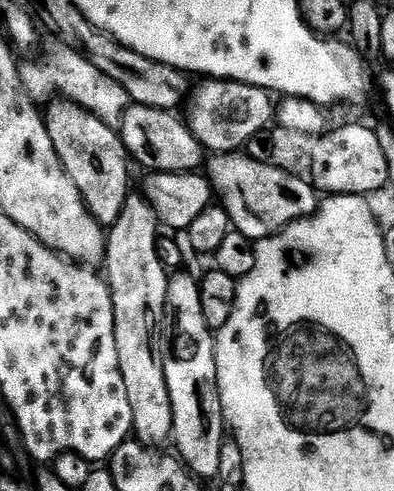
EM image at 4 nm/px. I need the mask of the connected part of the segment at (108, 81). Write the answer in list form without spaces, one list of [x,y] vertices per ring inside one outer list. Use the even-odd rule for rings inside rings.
[[[53,44],[49,49],[49,59],[45,65],[41,59],[29,60],[16,64],[16,77],[20,90],[28,98],[39,99],[45,95],[59,92],[66,100],[80,106],[104,124],[113,127],[121,119],[123,112],[129,105],[129,98],[125,86],[118,78],[111,78],[103,73],[98,64],[95,64],[88,56],[80,50],[73,50],[63,44]]]

